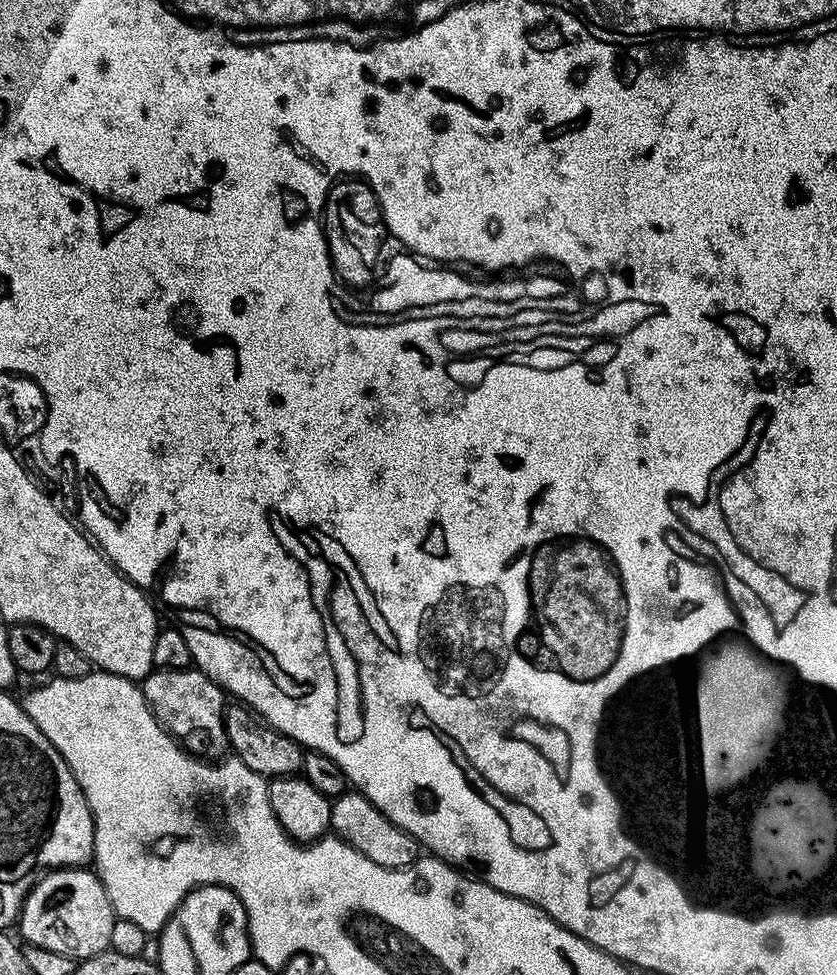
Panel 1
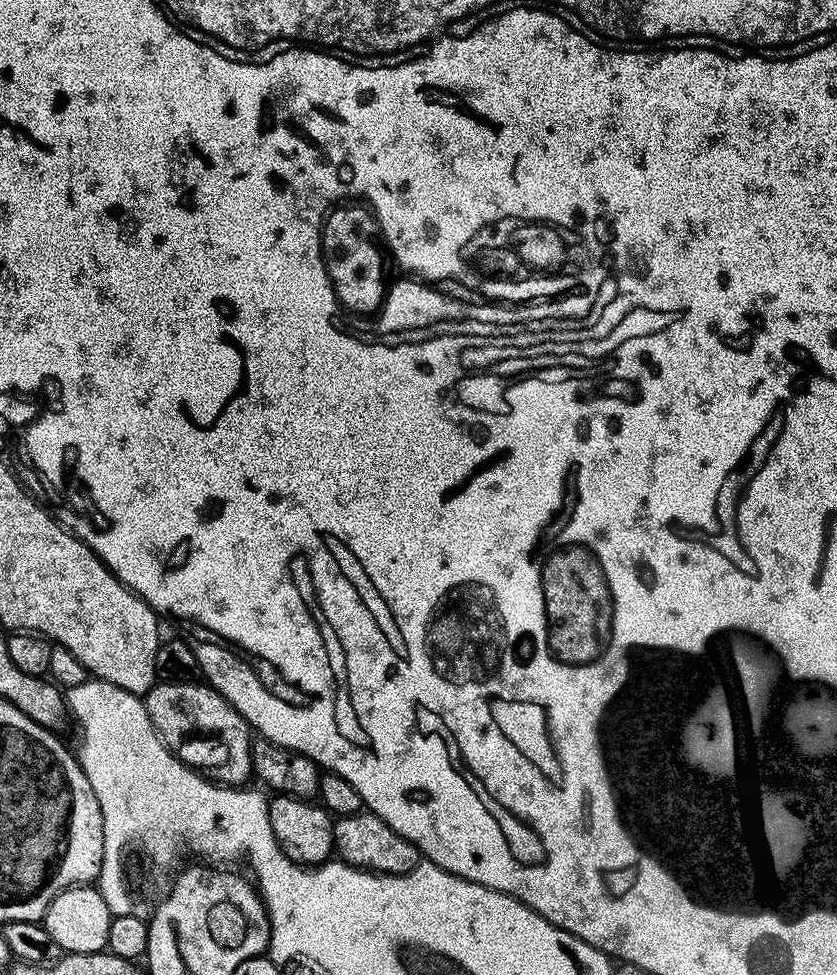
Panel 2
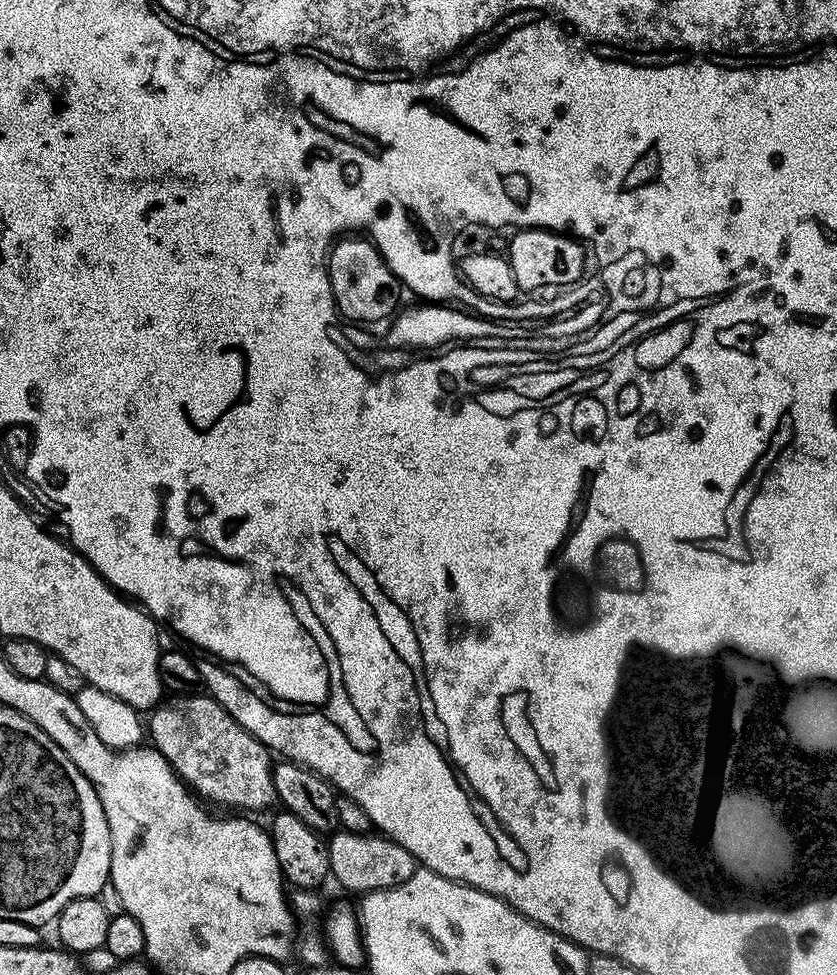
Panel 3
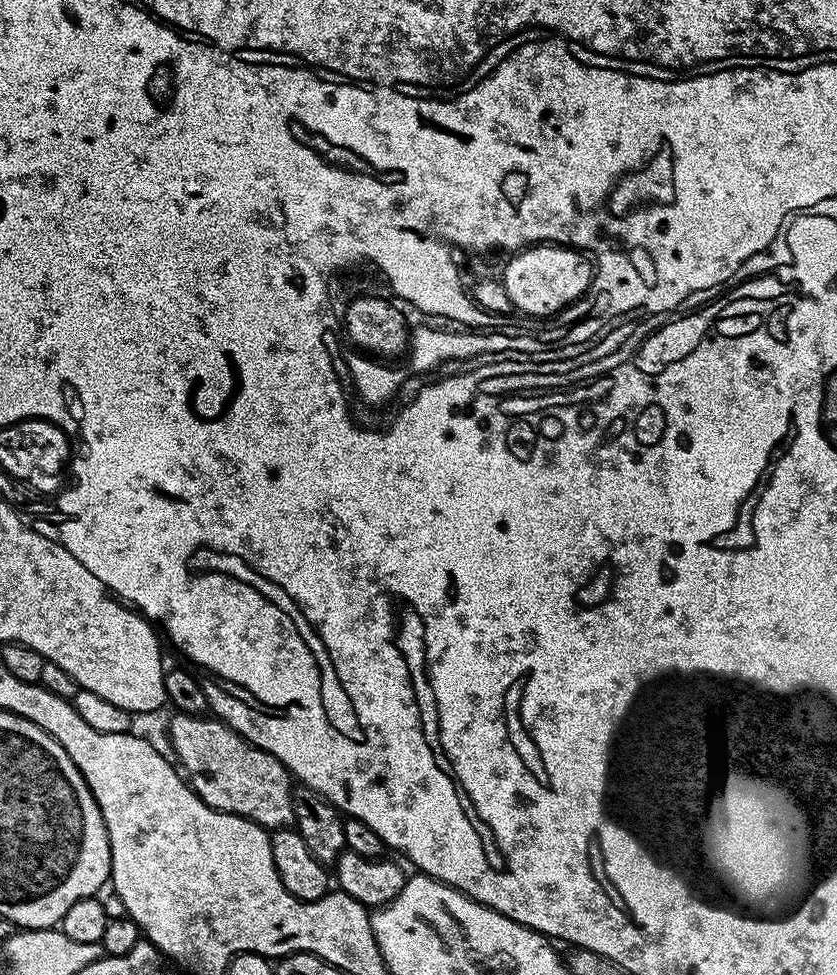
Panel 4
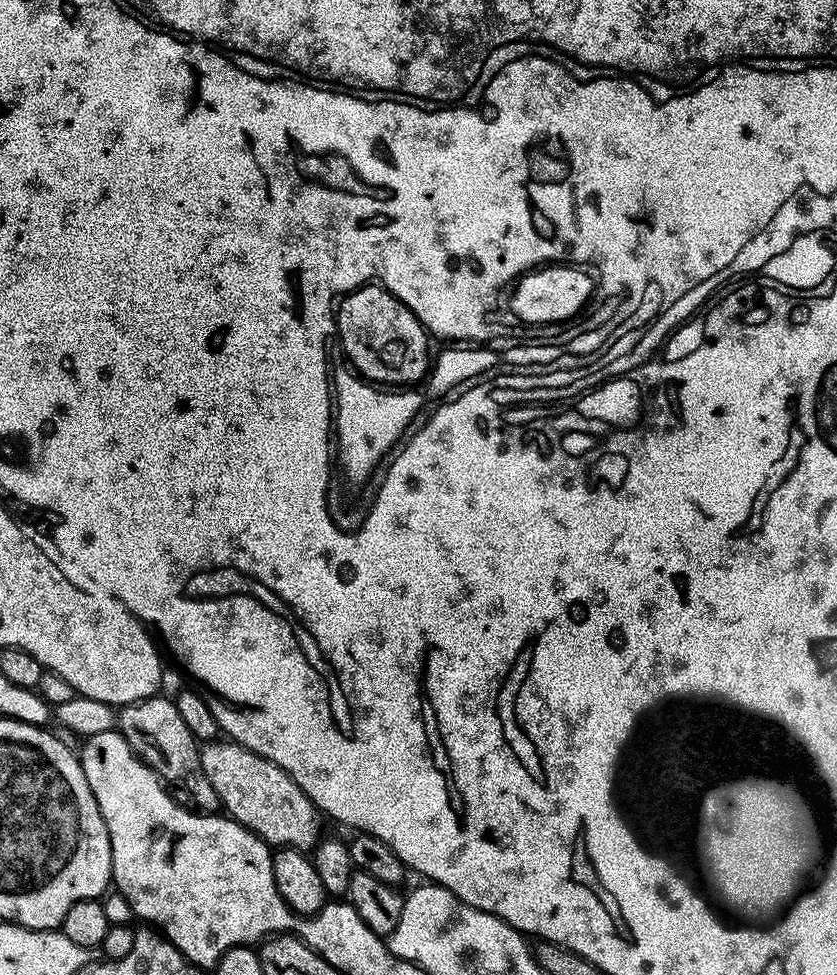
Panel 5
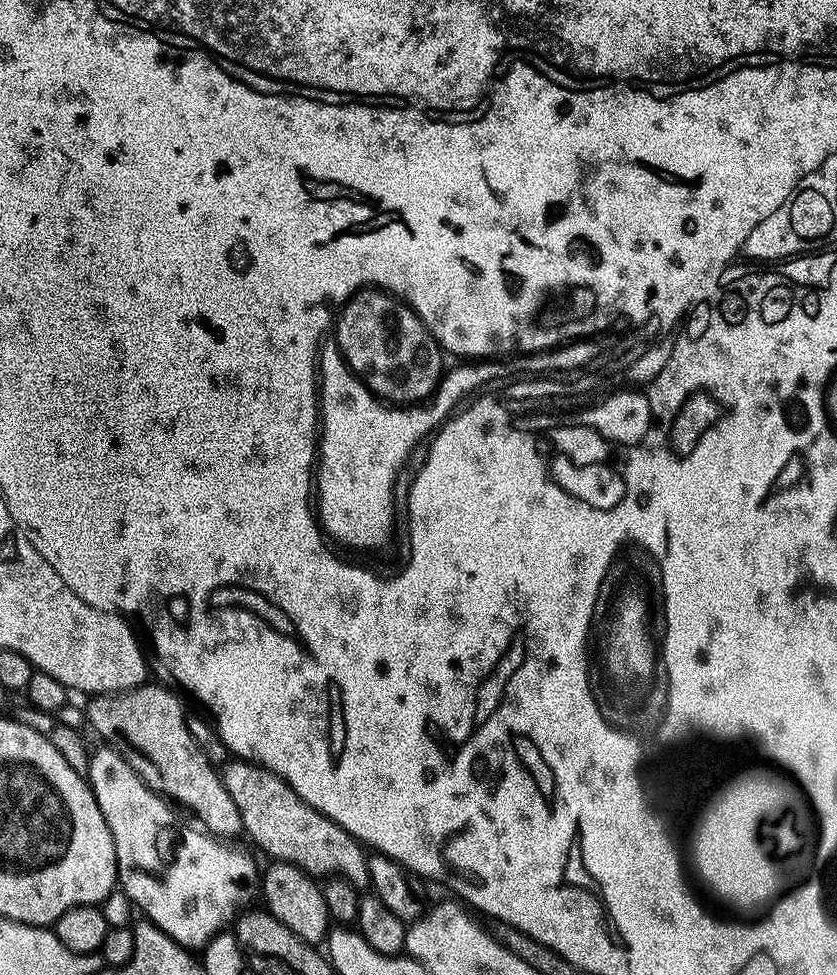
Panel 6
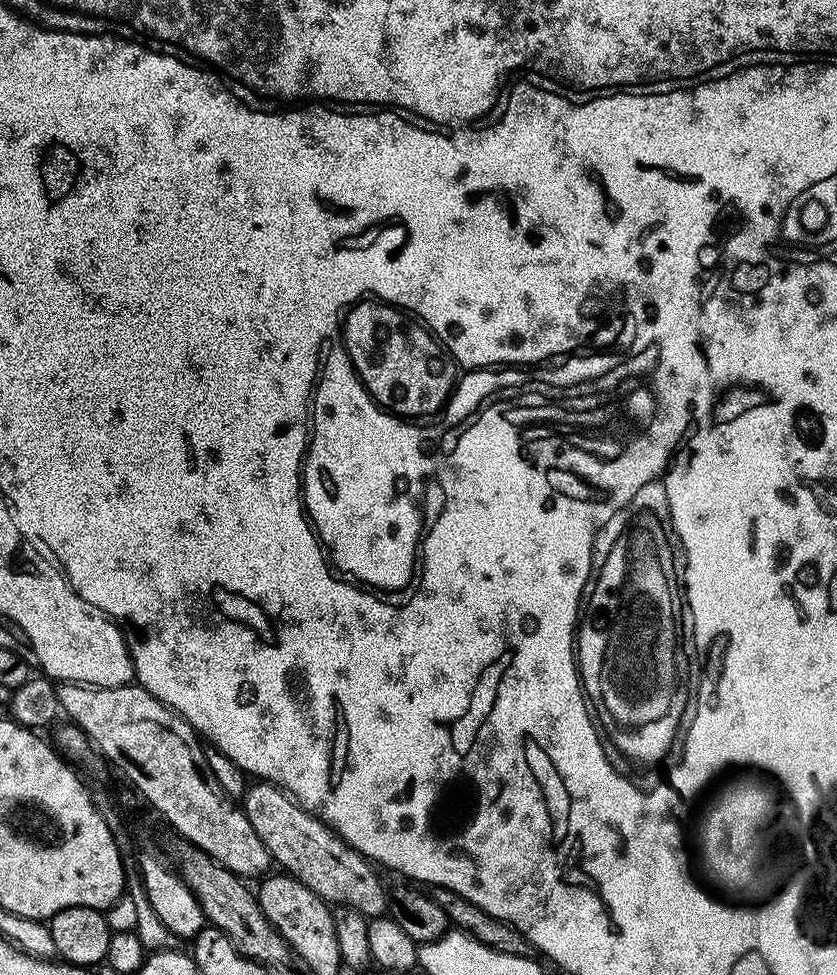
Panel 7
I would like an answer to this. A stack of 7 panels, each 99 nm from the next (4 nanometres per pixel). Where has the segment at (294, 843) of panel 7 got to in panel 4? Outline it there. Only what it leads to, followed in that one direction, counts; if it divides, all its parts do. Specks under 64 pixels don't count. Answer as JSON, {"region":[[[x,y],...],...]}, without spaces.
{"region":[[[208,714],[173,717],[168,724],[168,740],[187,783],[202,802],[219,812],[253,820],[265,830],[287,828],[295,821],[294,780],[281,760],[251,744],[245,736],[239,736],[219,718]]]}

